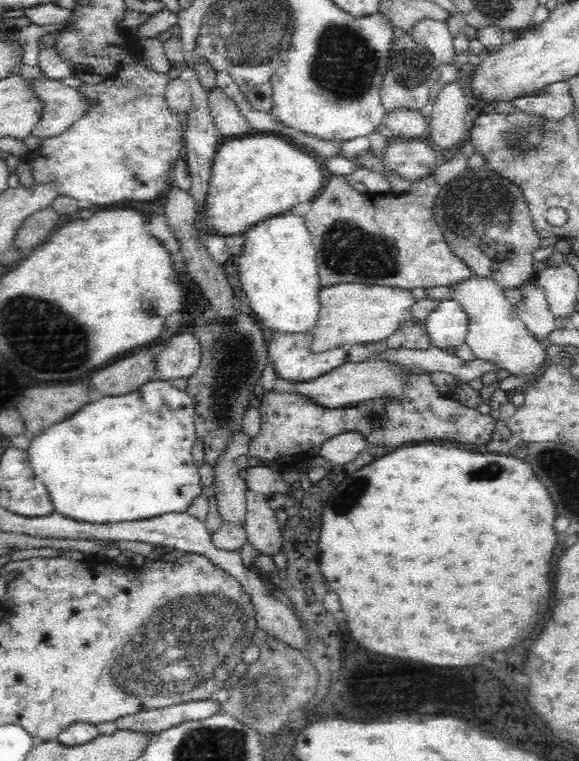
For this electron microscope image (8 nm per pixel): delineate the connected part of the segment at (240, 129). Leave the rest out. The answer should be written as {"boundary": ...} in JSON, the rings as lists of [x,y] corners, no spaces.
{"boundary":[[[214,89],[207,94],[207,105],[218,136],[231,140],[256,133],[235,102],[220,89]]]}

